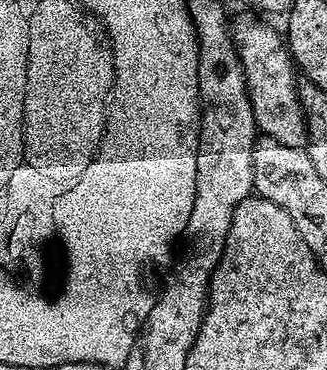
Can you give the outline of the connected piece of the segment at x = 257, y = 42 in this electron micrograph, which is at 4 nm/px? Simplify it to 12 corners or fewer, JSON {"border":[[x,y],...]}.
{"border":[[231,25],[256,130],[303,149],[297,71],[280,30]]}

